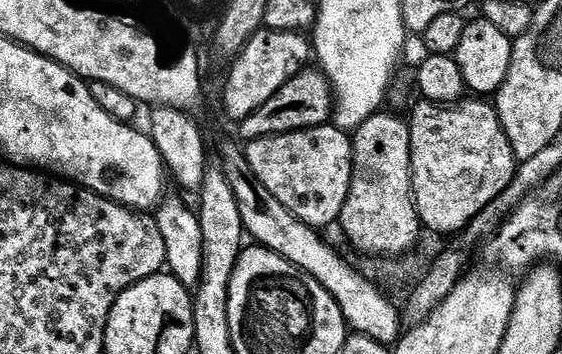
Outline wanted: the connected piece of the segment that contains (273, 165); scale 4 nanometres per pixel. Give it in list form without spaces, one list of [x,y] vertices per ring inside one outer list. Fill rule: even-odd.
[[[333,123],[294,133],[261,137],[245,146],[246,158],[260,183],[304,224],[323,227],[339,220],[348,199],[354,170],[354,142],[351,134]]]

